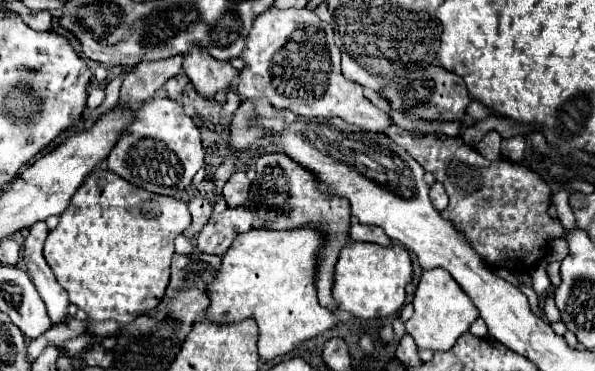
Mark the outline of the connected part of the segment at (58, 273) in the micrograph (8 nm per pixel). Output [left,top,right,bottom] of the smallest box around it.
[43,169,191,325]

